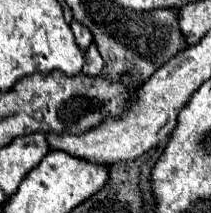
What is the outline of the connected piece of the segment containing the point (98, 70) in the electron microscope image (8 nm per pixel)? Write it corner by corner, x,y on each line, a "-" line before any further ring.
92,44
92,46
88,48
88,52
86,52
86,64
84,64
82,72
84,72
84,74
90,74
90,76
98,76
98,74
102,74
104,64
106,64
106,62
102,60
96,44

